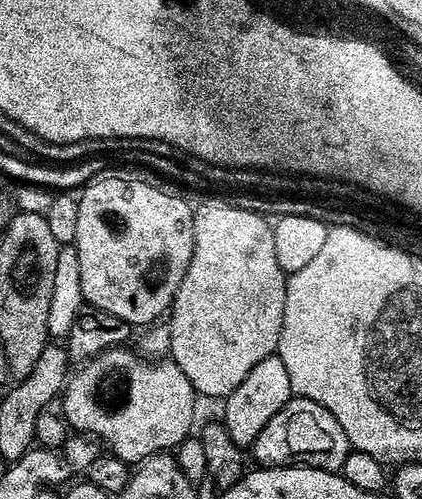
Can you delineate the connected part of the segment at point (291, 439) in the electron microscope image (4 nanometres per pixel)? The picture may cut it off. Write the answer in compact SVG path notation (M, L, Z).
M294 395L283 407L283 411L271 418L267 427L259 431L252 443L251 452L258 466L267 469L278 469L288 465L306 465L316 469L325 469L336 473L343 467L343 459L351 452L347 435L343 435L343 427L327 411L327 407L319 407L306 397Z

